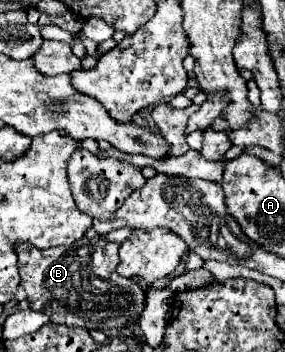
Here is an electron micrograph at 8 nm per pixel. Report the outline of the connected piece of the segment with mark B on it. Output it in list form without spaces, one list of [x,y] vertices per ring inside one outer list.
[[[82,238],[70,248],[34,248],[32,244],[18,244],[20,286],[28,294],[32,310],[44,312],[52,324],[88,330],[114,330],[128,326],[144,310],[146,292],[132,280],[118,276],[118,244],[104,238]]]

